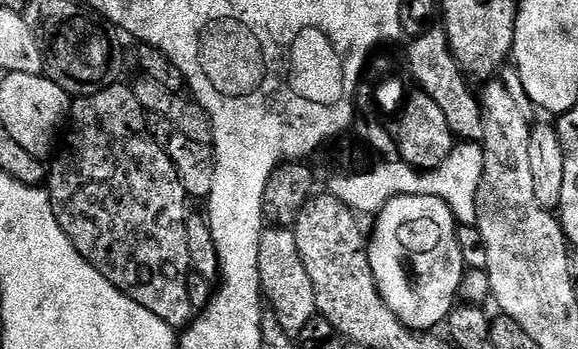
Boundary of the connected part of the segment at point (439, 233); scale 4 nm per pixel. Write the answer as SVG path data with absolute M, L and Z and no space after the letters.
M400 196L390 201L376 216L375 229L371 231L368 244L371 269L375 273L377 288L381 300L399 317L403 325L412 331L432 332L448 320L461 290L461 279L465 276L466 265L463 253L459 253L457 240L458 222L454 219L452 209L439 197Z

